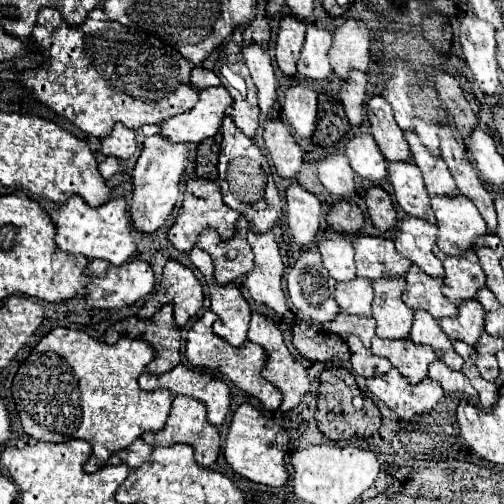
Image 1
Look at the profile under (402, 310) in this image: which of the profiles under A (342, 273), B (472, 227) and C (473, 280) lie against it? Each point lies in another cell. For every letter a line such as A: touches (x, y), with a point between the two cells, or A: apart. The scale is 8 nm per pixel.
A: apart
B: apart
C: apart

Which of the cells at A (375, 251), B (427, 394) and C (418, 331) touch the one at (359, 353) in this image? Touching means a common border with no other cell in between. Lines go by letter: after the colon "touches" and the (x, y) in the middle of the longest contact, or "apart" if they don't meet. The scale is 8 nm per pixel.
A: apart
B: touches (380, 375)
C: apart

